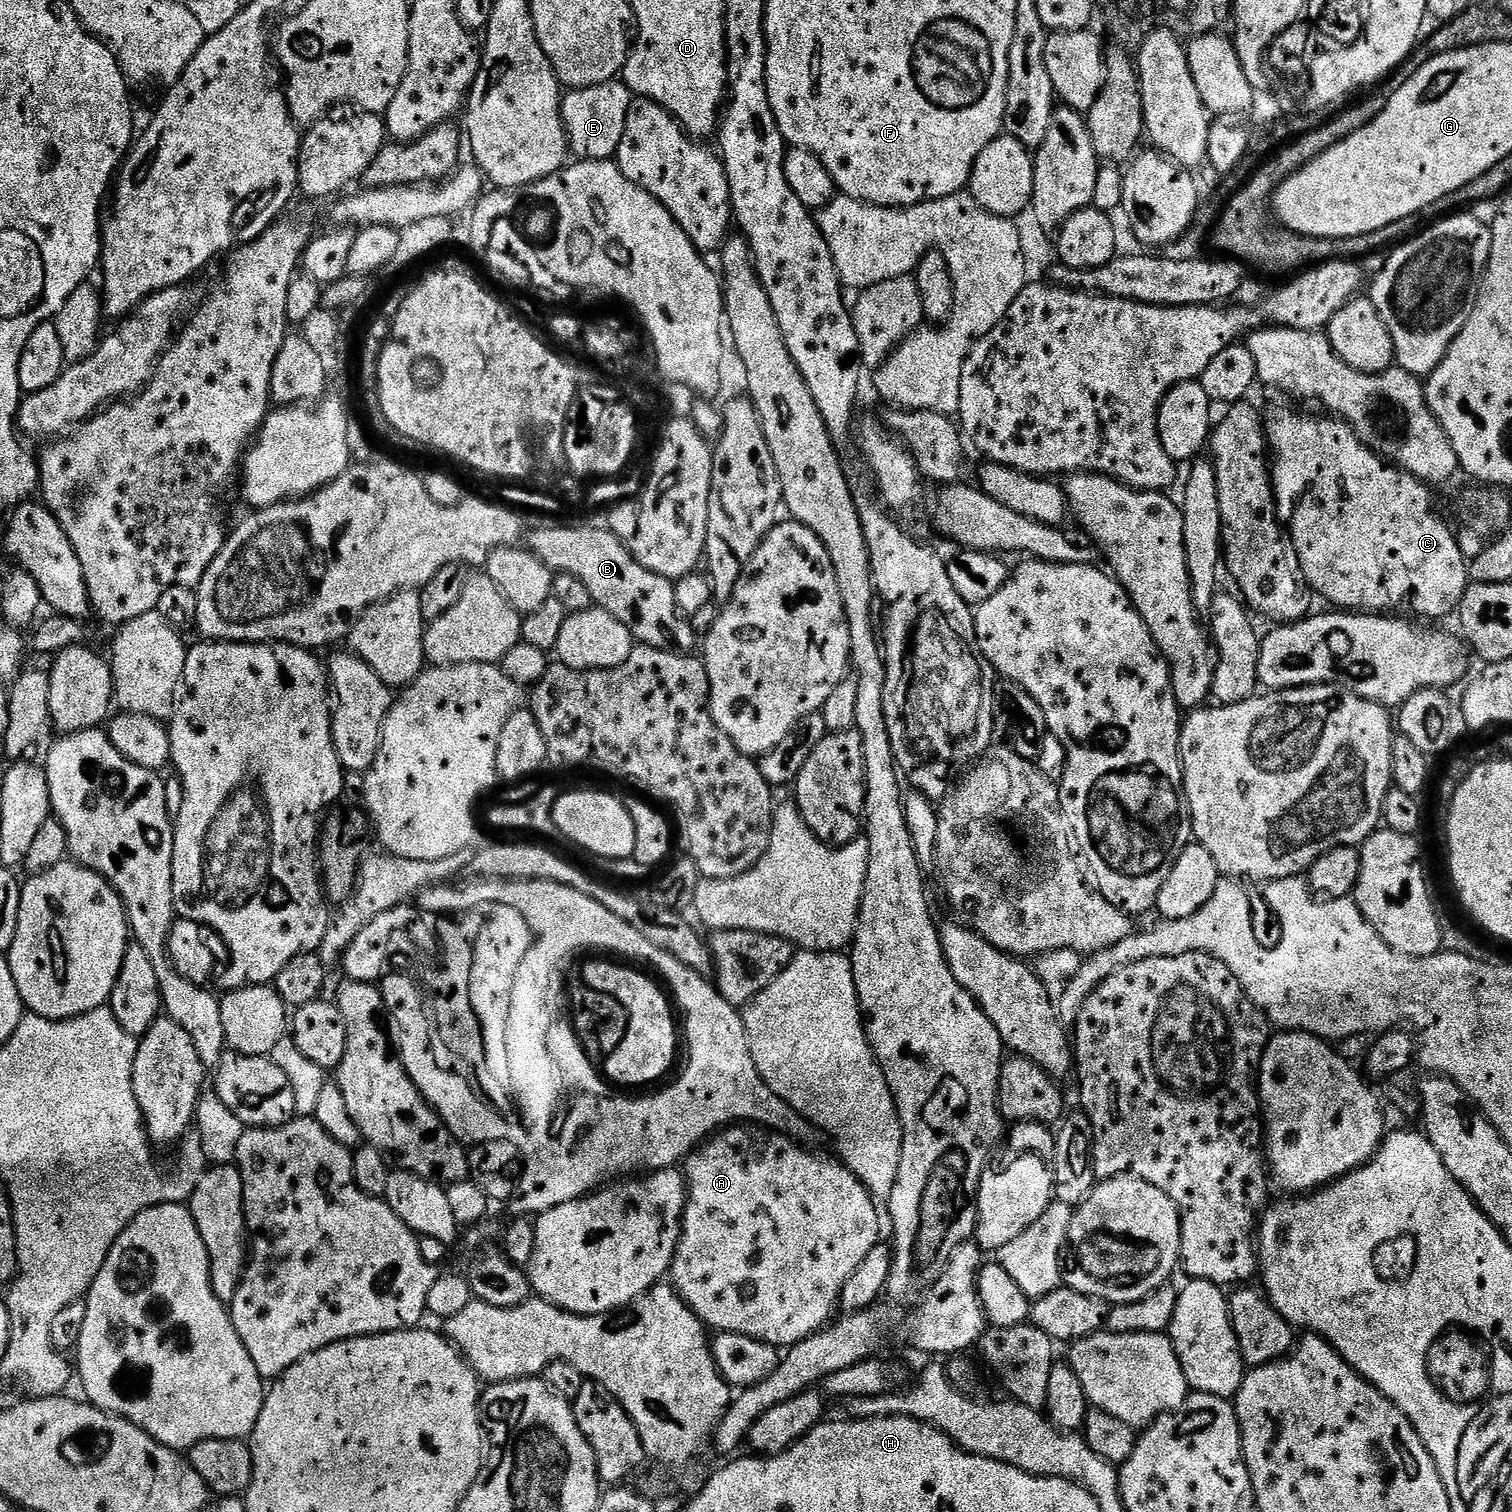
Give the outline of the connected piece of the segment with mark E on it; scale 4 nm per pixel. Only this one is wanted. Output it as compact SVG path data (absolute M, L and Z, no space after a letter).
M619 79L565 91L560 102L560 113L564 119L564 129L568 131L571 151L581 160L613 159L622 142L633 99L634 93Z

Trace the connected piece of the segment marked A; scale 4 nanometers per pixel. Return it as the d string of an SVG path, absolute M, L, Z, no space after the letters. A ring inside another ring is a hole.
M728 1126L719 1134L713 1135L703 1145L702 1151L704 1153L701 1156L691 1157L692 1165L686 1168L686 1182L690 1187L686 1209L686 1231L680 1239L678 1255L670 1269L671 1283L680 1297L694 1310L694 1314L698 1314L709 1329L717 1333L732 1332L735 1336L749 1336L773 1344L777 1350L787 1350L793 1344L802 1342L821 1331L835 1317L832 1315L838 1312L840 1296L846 1282L858 1270L858 1266L866 1262L870 1250L874 1250L881 1243L880 1212L876 1209L877 1201L868 1187L851 1172L847 1164L836 1158L827 1160L824 1156L815 1156L814 1153L808 1152L812 1150L805 1145L783 1136L781 1132L773 1132L771 1128Z

